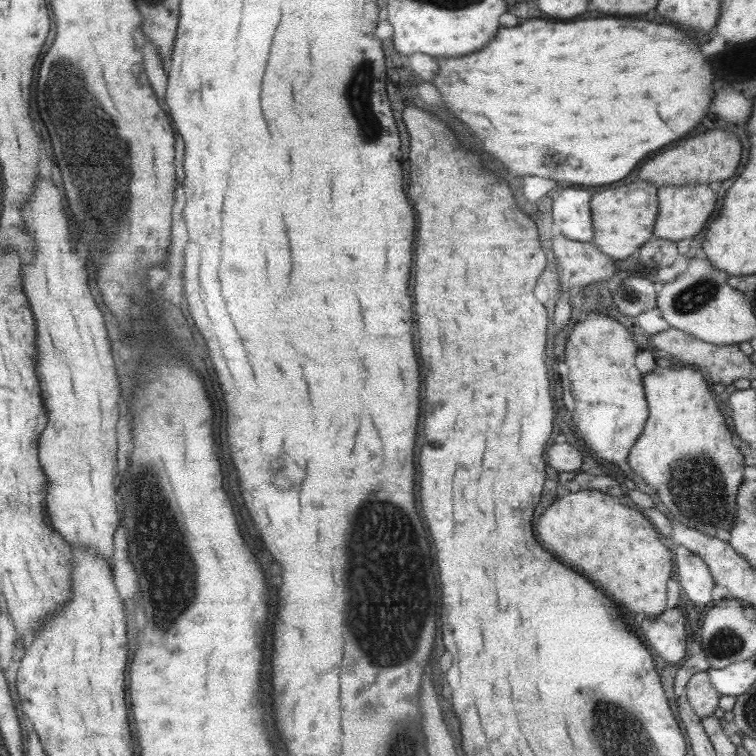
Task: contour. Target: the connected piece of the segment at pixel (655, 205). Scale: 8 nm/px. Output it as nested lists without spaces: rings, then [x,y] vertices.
[[[634,182],[620,188],[606,188],[591,198],[593,239],[600,252],[614,261],[624,260],[654,238],[653,230],[659,211],[658,187],[651,182]]]

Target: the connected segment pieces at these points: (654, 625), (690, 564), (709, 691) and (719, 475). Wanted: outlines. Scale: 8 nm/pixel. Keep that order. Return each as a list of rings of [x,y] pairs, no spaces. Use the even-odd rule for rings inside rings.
[[[678,608],[666,609],[661,615],[642,618],[640,624],[641,640],[660,654],[666,662],[678,664],[686,656],[686,622]]]
[[[676,545],[676,568],[678,580],[692,602],[712,602],[715,580],[708,565],[699,556],[682,545]]]
[[[708,671],[697,672],[687,682],[687,697],[694,712],[704,718],[715,714],[715,710],[724,703],[723,697],[714,685]]]
[[[674,362],[644,374],[643,384],[650,406],[650,418],[630,450],[629,465],[654,488],[666,508],[682,524],[728,542],[736,518],[738,486],[744,482],[742,473],[746,464],[739,444],[732,443],[734,432],[728,427],[724,413],[716,403],[712,385],[702,371]]]

